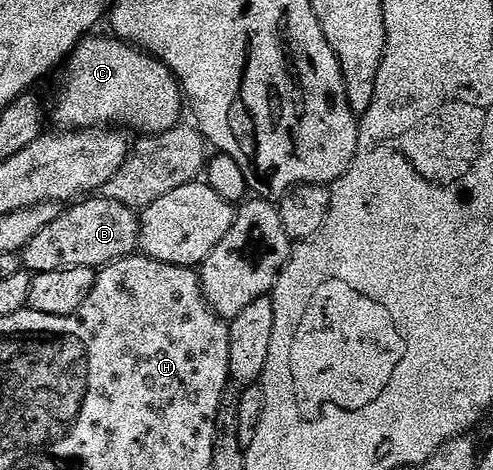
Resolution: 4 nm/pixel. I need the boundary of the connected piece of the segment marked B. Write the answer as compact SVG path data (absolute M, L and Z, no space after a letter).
M92 195L87 199L77 200L71 204L50 227L42 227L30 243L22 250L22 265L27 272L35 275L46 271L66 271L74 267L86 267L97 271L106 265L113 265L115 261L120 261L124 257L131 257L140 249L140 218L137 210L122 203L115 202L114 199L106 198L103 195Z

